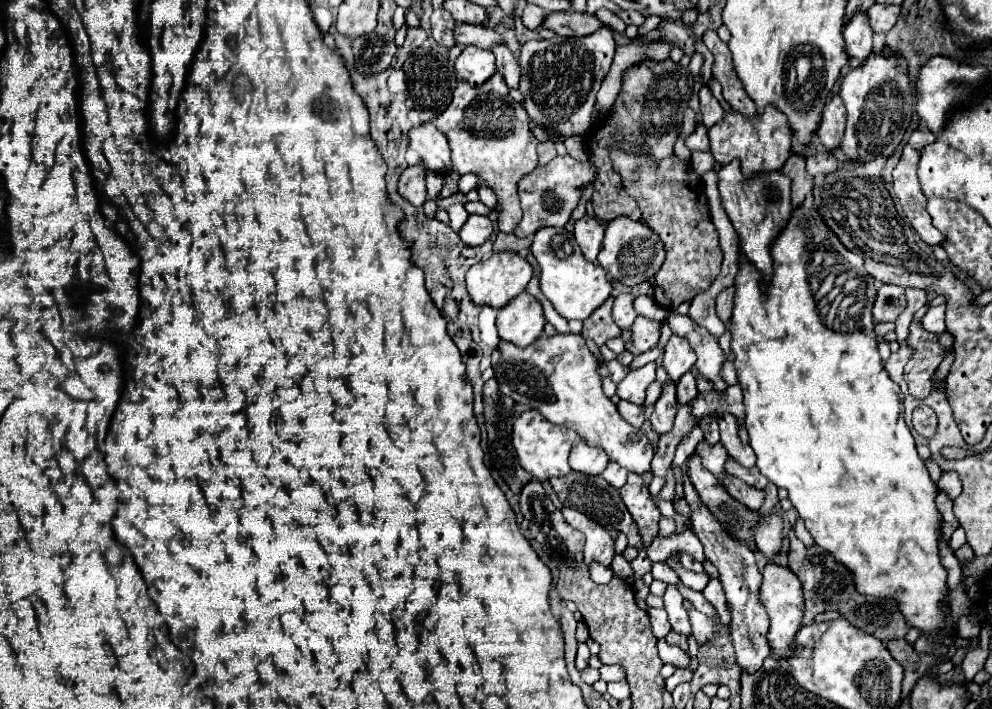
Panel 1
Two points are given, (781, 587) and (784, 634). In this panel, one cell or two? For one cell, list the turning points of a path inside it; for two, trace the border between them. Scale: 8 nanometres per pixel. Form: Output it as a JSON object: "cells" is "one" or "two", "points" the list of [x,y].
{"cells":"one","points":[[782,611]]}

